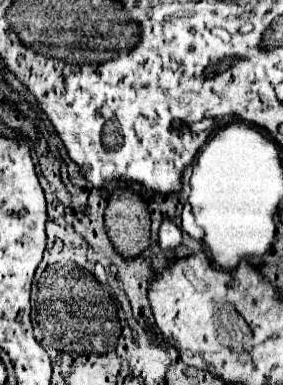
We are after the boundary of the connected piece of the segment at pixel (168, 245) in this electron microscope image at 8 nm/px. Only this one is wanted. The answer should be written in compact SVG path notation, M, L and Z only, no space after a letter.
M164 219L159 229L158 245L164 253L172 253L182 243L182 230L178 228L172 219Z

